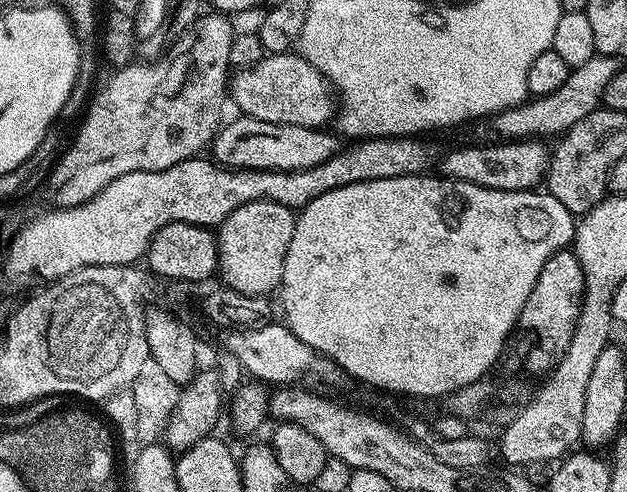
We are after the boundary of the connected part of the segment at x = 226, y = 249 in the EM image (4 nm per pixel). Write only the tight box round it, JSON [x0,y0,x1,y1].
[216,201,295,297]

